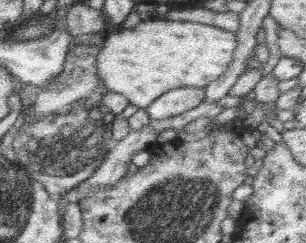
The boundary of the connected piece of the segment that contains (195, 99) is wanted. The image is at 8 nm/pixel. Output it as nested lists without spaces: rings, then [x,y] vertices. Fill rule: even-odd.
[[[180,87],[161,94],[146,110],[152,121],[172,118],[196,108],[205,100],[205,90],[198,87]]]

